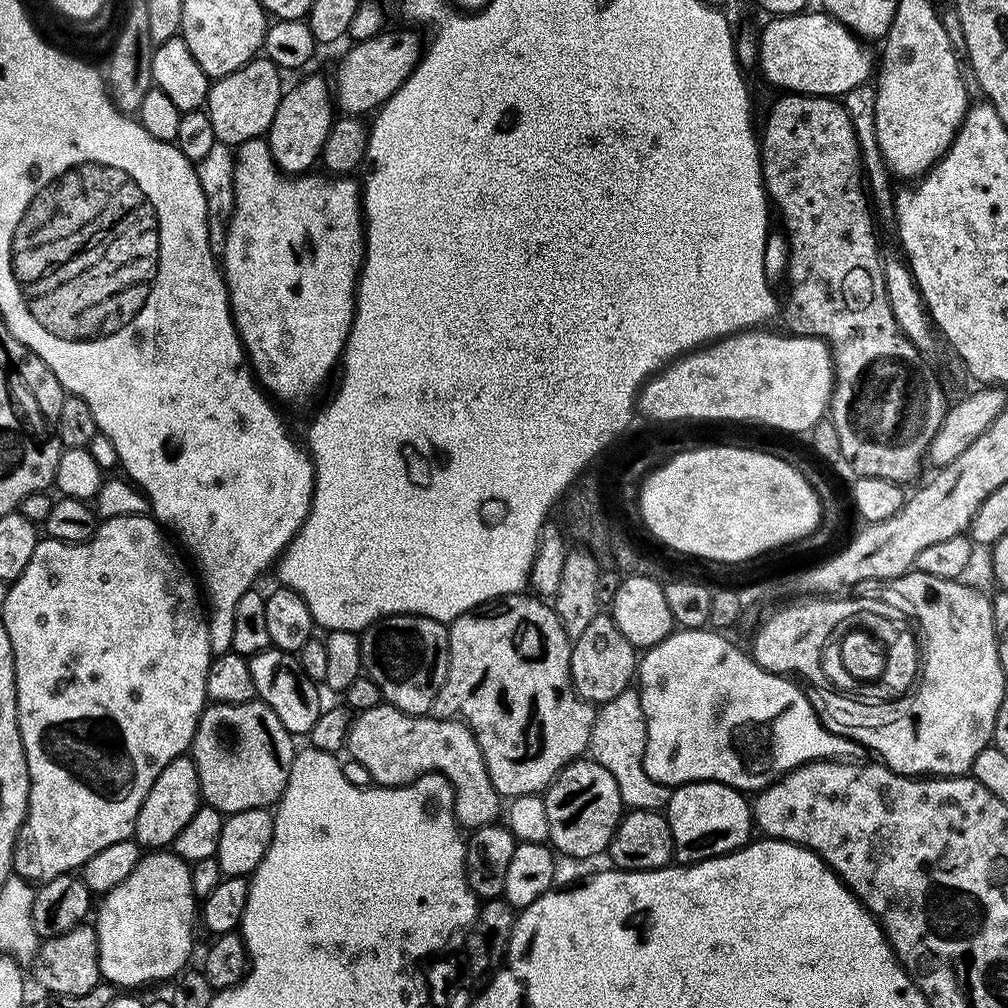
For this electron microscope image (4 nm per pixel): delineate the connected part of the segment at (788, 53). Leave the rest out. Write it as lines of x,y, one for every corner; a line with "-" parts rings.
823,10
812,11
802,11
797,12
795,16
778,16
769,19
769,24
759,33
759,71
764,71
765,78
774,87
784,88
780,90
788,94
843,98
848,91
853,90
859,84
869,83
870,76
874,72
872,56
863,48
865,45
855,32

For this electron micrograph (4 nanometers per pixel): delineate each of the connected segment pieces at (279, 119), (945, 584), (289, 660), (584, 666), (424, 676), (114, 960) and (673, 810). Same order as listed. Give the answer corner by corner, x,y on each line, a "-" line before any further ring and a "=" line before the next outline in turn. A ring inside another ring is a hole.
308,76
305,80
300,80
296,85
289,87
285,91
283,98
278,106
278,114
274,114
274,122
268,127
266,139
268,148
272,152
272,157
277,168
285,174
304,174
309,171
308,168
313,163
319,161
320,151
324,148
326,138
330,134
334,123
334,96
330,91
330,84
320,76
=
919,570
909,571
907,576
895,581
894,588
900,591
900,596
904,599
903,607
910,613
918,629
919,639
920,636
924,639
922,667
914,687
907,694
885,704
869,703
868,712
864,712
863,706
860,705
863,703
859,699
849,699
847,695
839,696
842,695
839,691
829,690
824,686
812,686
807,689
808,700
825,728
829,728
835,736
845,741
857,740
862,747
877,752
880,755
877,757
901,776
963,776
971,769
979,752
992,744
998,706
1006,699
1006,678
1002,674
998,658
992,600
984,597
978,589
964,583
959,579
947,580
=
271,648
249,657
248,665
257,697
274,710
288,732
293,736
311,733
324,704
320,702
319,685
301,669
299,659
293,653
=
599,614
576,640
572,641
570,674
572,688
582,700
593,706
618,698
633,683
638,672
638,652
613,622
611,615
=
383,616
370,627
363,629
360,639
363,675
378,686
383,703
392,704
411,716
426,716
432,711
432,703
438,690
444,685
448,673
448,630
439,620
428,616
=
152,850
149,852
152,852
149,856
148,853
141,855
140,860
136,863
135,870
101,899
104,901
101,902
100,913
97,914
96,921
94,921
96,941
100,947
100,975
107,983
119,986
124,990
136,990
139,984
148,984
151,980
171,981
185,967
183,964
187,962
188,955
192,952
192,927
198,924
198,897
192,893
192,870
188,861
168,850
=
699,780
673,787
666,803
666,819
674,856
681,865
724,856
743,848
754,836
749,797
728,784
719,784
717,780

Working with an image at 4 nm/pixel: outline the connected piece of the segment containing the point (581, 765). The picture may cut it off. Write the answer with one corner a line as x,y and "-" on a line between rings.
591,758
572,760
552,779
542,797
551,847
561,857
573,856
576,860
588,860
611,845
626,808
618,782
614,782
614,774

